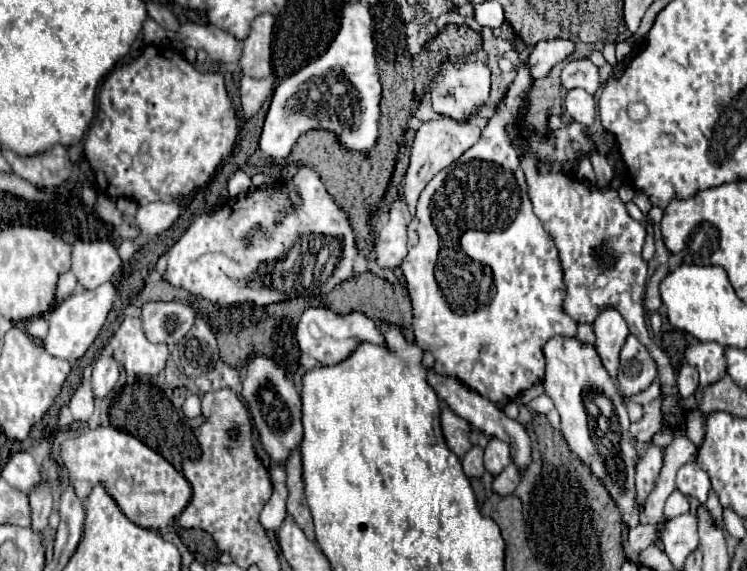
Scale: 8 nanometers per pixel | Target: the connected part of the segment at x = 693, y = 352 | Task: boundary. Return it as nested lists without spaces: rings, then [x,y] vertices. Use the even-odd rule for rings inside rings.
[[[699,342],[687,346],[685,362],[695,366],[699,372],[699,388],[705,388],[717,380],[721,380],[727,372],[725,348],[717,342]]]

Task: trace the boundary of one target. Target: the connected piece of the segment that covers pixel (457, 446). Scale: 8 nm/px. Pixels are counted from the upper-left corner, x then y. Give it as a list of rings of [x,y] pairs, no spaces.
[[[443,406],[443,410],[441,410],[441,426],[443,426],[443,434],[445,434],[445,440],[447,440],[447,446],[459,458],[463,458],[465,452],[471,448],[471,442],[469,442],[471,426],[469,426],[469,422],[459,418],[447,406]]]

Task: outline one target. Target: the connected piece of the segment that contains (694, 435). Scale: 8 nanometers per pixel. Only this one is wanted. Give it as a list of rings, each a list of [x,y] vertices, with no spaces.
[[[691,408],[687,416],[687,436],[689,440],[699,446],[703,436],[705,436],[705,412],[701,408]]]

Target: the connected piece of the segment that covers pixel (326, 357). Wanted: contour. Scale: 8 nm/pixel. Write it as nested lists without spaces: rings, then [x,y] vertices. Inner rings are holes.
[[[307,308],[297,324],[295,336],[297,336],[297,344],[299,344],[301,352],[317,358],[323,366],[333,366],[333,364],[339,364],[341,360],[347,360],[353,354],[353,350],[357,348],[357,344],[361,344],[361,342],[373,342],[373,344],[385,346],[383,332],[375,320],[367,318],[361,312],[351,312],[351,314],[339,316],[339,314],[331,312],[329,308]]]

